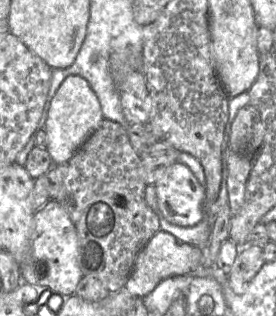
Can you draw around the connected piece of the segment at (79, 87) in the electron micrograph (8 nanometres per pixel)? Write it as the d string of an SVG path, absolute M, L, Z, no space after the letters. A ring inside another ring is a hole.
M68 76L54 95L45 123L47 151L53 165L69 161L80 146L104 120L99 100L89 83L81 76Z

